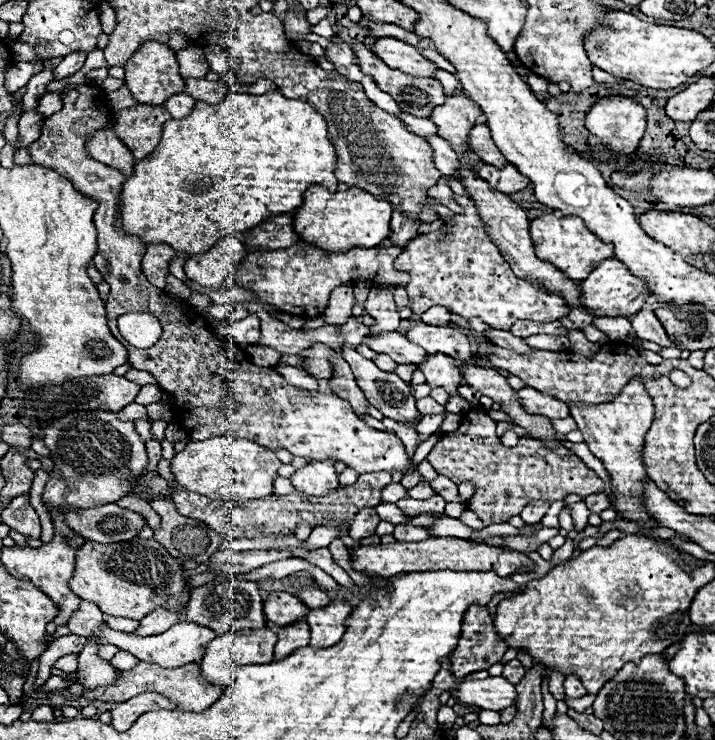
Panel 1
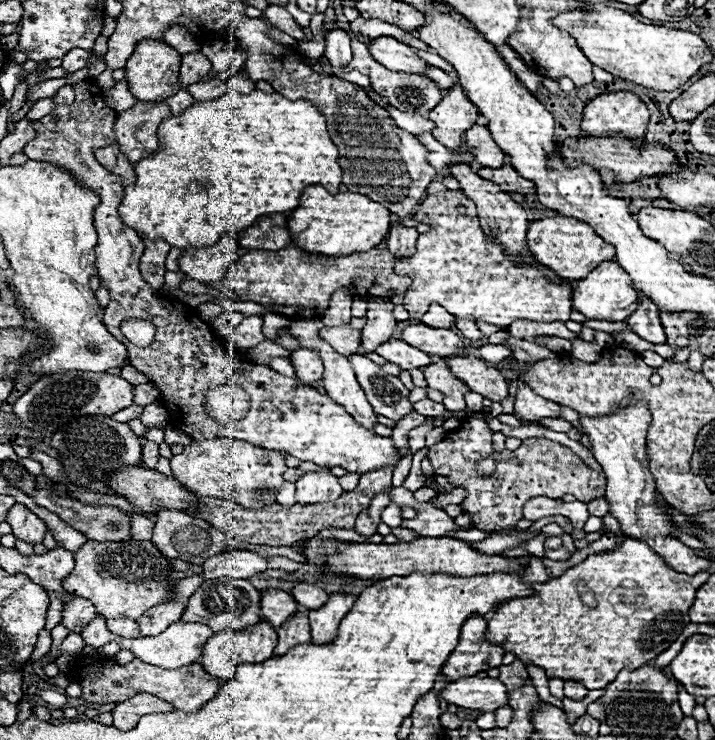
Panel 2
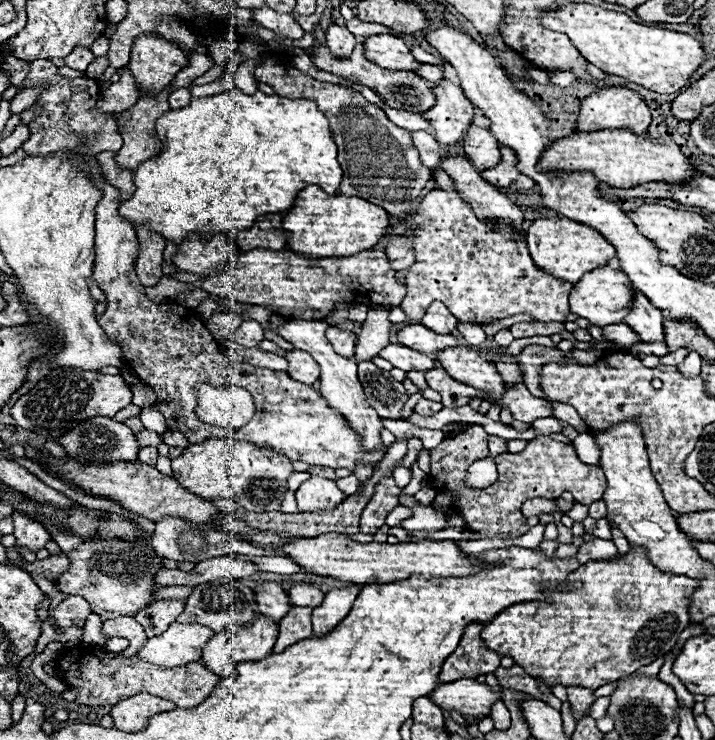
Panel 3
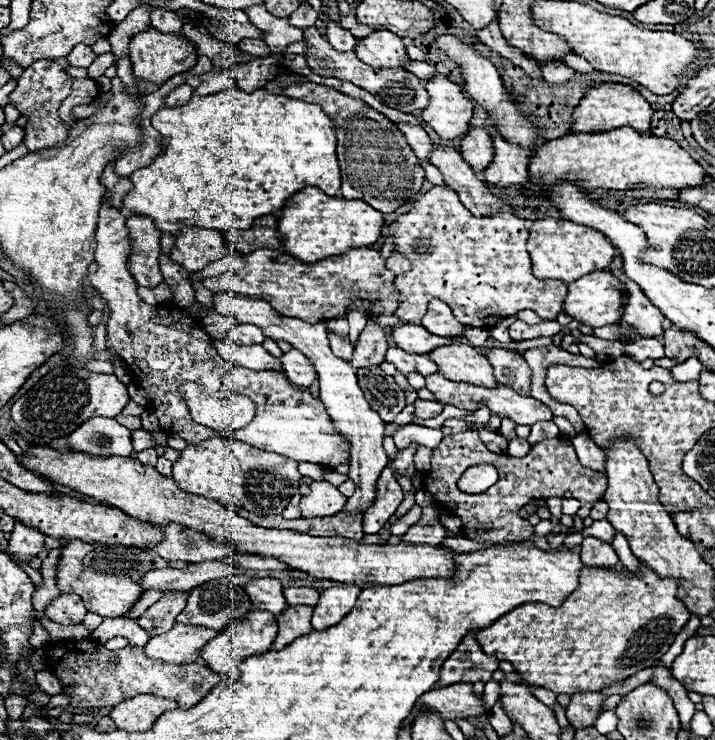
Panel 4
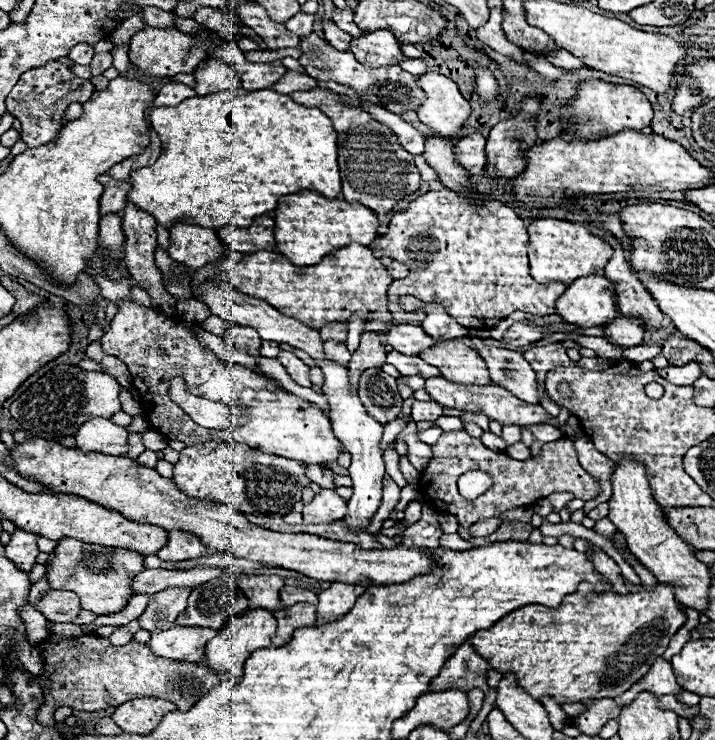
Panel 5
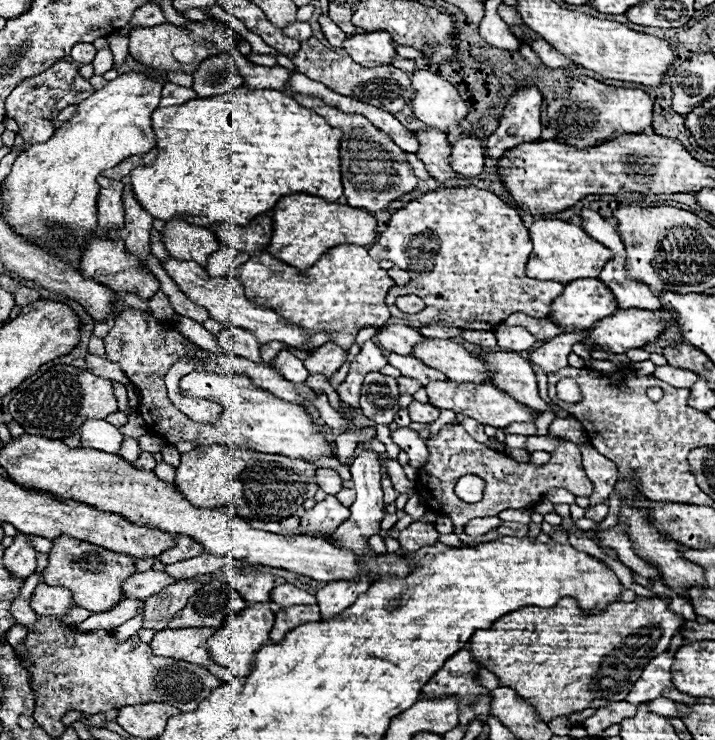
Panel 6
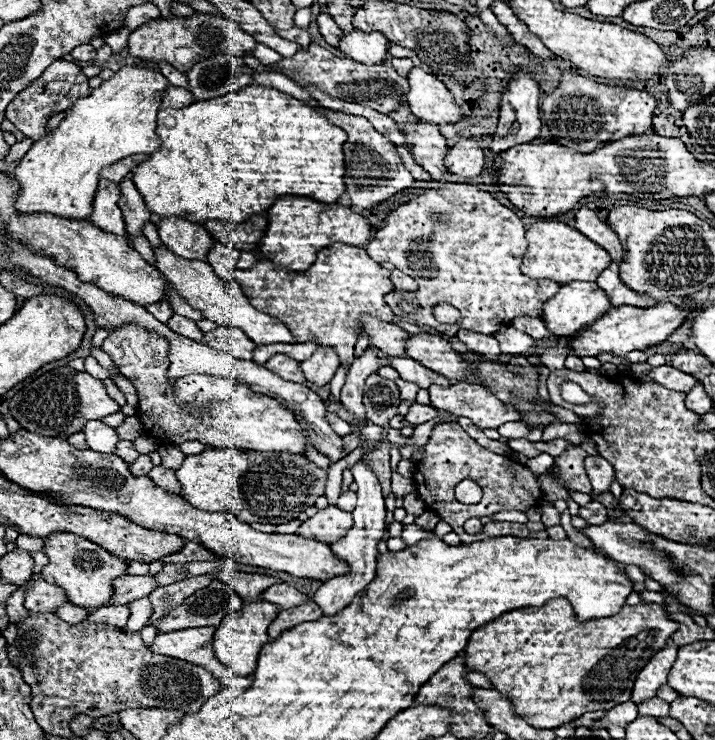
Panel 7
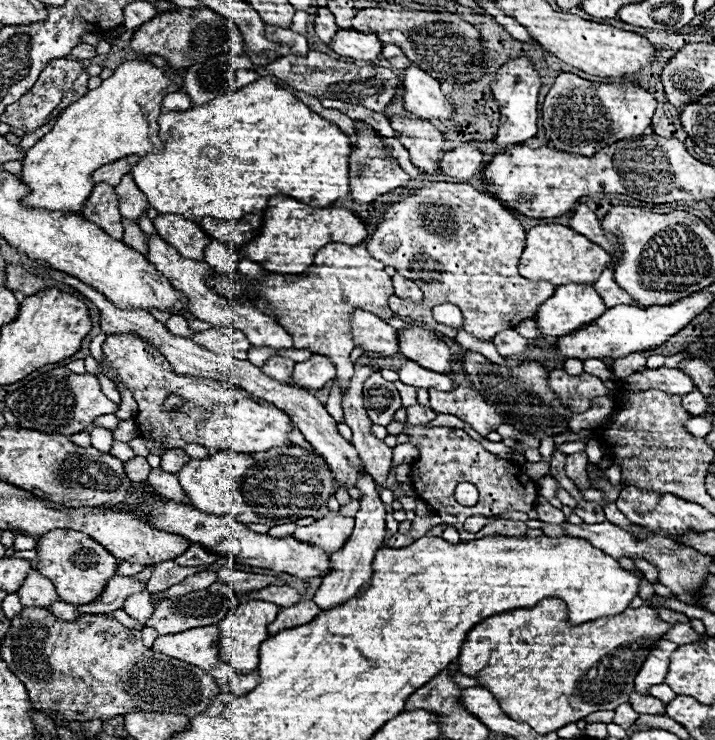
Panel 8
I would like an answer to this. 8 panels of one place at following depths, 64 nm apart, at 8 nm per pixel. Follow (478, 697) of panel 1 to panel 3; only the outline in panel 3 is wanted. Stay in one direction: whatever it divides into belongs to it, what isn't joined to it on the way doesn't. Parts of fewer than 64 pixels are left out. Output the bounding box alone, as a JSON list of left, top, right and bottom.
[430,678,502,716]

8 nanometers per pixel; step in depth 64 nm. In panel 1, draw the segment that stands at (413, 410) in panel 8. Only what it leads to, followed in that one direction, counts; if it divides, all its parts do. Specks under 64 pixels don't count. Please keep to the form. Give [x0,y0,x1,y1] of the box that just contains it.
[416,396,446,414]

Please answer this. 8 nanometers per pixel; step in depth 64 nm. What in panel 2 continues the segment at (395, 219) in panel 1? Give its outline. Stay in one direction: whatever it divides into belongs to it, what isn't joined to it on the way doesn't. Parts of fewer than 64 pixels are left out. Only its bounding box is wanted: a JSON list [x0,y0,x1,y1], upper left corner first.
[386,222,418,258]

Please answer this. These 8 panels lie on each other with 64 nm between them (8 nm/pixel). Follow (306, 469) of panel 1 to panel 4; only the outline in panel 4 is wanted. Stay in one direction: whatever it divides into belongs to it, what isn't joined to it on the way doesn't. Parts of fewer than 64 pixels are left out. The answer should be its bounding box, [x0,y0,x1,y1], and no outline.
[300,480,346,518]

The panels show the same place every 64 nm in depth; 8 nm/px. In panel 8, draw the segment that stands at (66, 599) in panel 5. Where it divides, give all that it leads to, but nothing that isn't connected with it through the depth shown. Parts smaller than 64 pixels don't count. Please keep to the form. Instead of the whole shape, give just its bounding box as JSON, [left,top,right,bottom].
[18,570,60,608]

